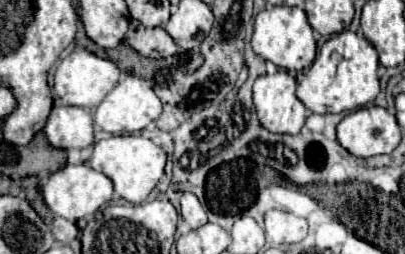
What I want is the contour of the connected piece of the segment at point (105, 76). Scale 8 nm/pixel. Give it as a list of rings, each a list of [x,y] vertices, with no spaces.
[[[75,40],[59,54],[57,62],[47,72],[49,90],[53,95],[53,108],[55,106],[81,106],[81,108],[89,110],[91,118],[93,118],[99,102],[115,88],[117,80],[119,80],[117,64],[87,52],[85,48],[77,45]]]

